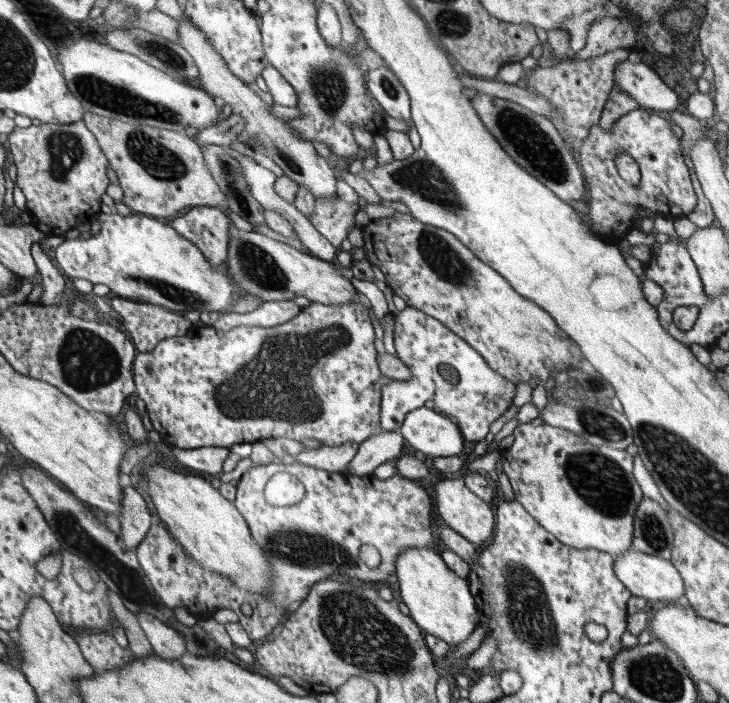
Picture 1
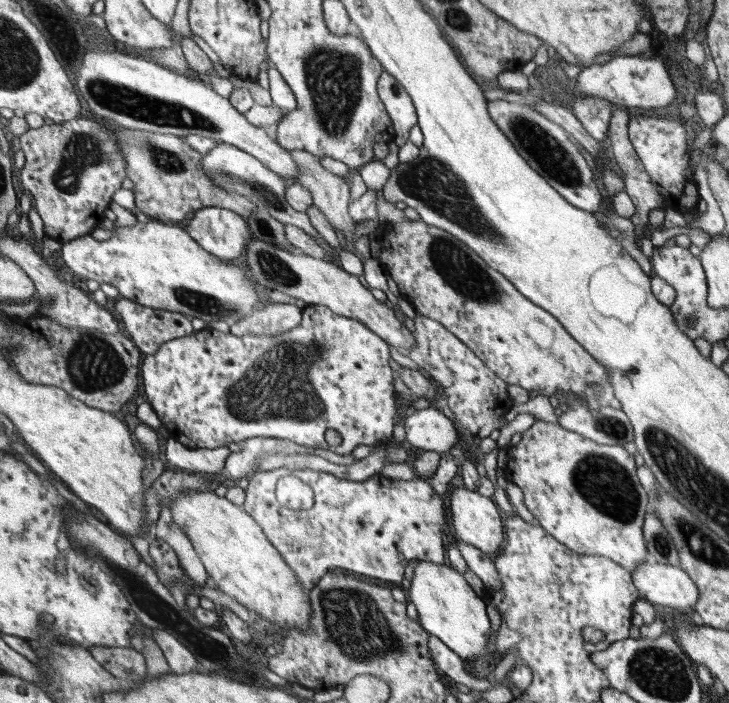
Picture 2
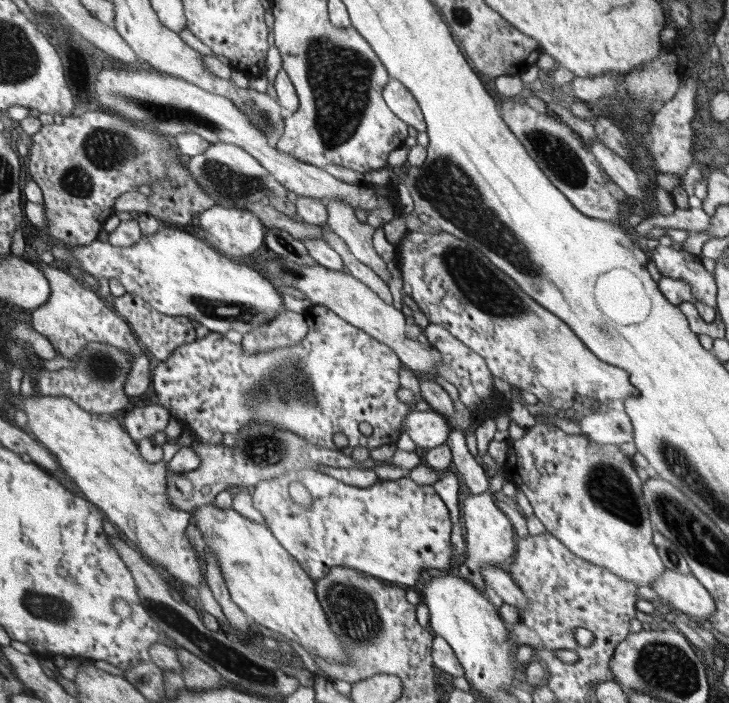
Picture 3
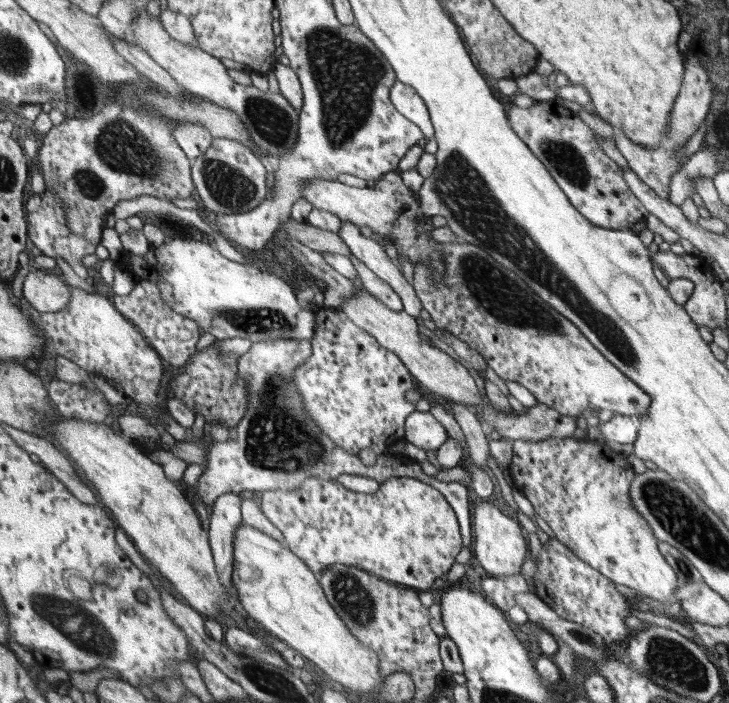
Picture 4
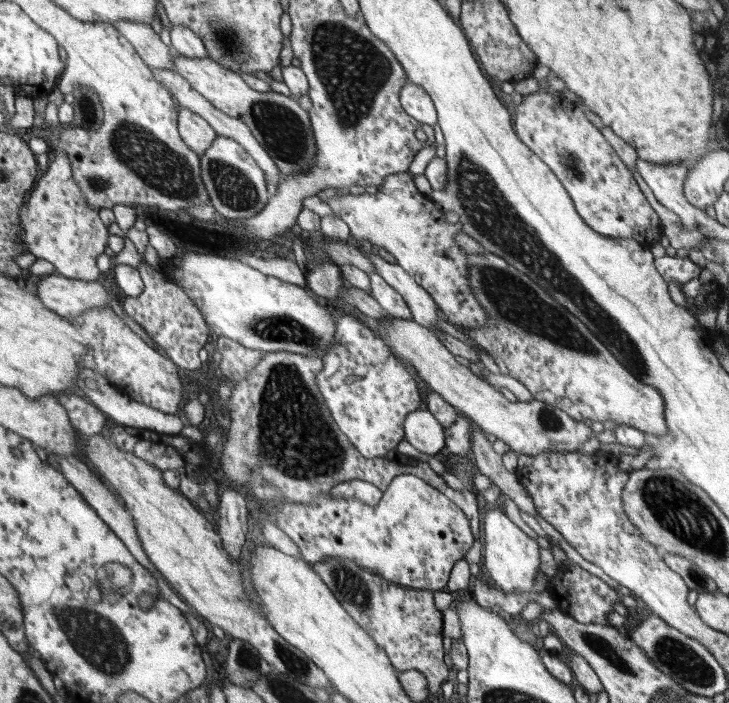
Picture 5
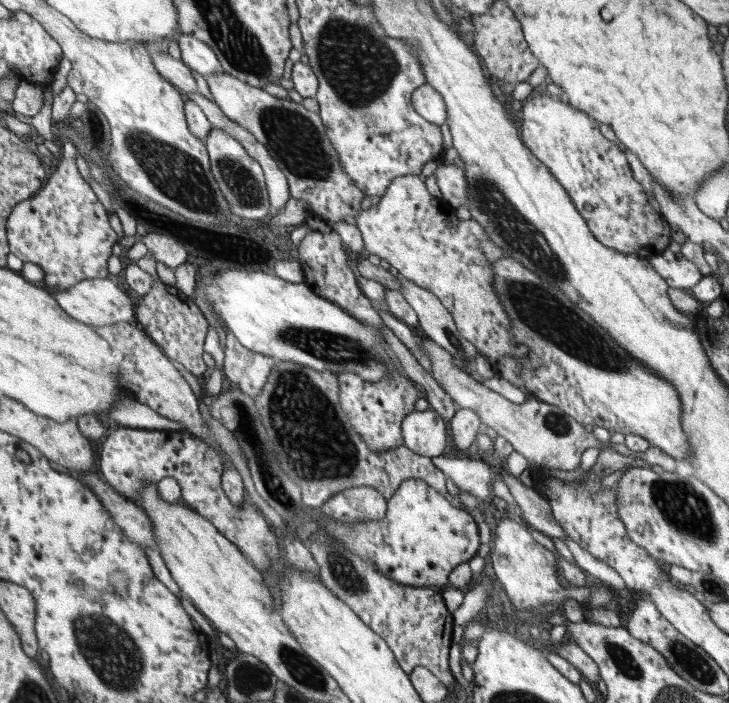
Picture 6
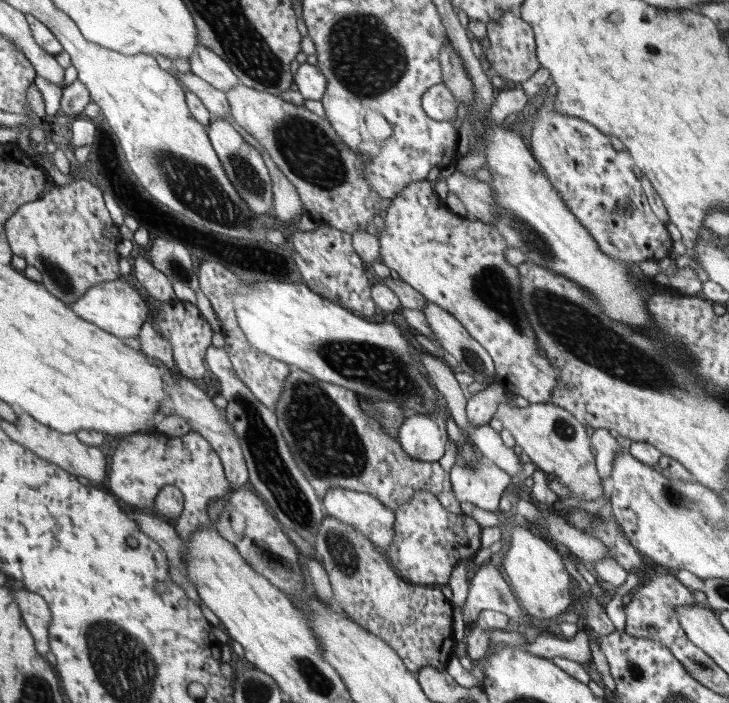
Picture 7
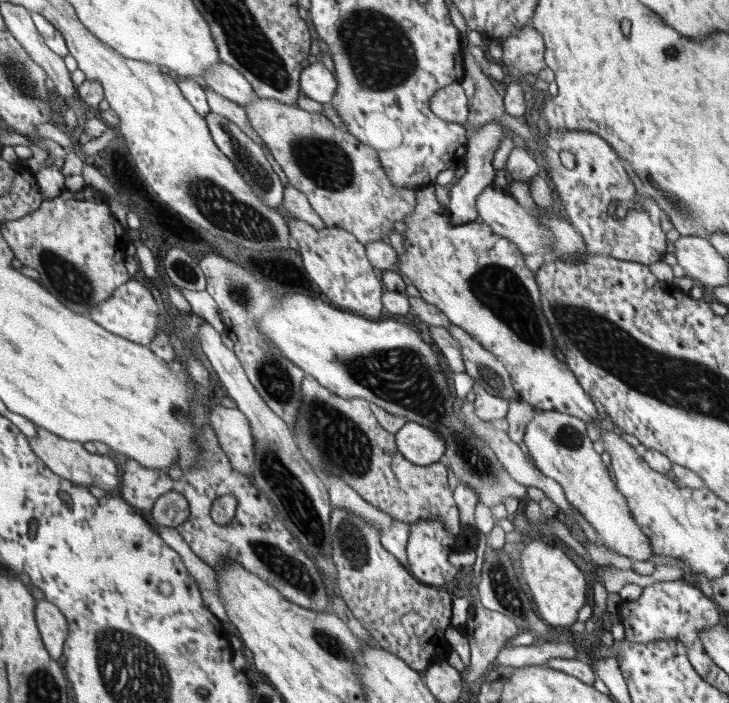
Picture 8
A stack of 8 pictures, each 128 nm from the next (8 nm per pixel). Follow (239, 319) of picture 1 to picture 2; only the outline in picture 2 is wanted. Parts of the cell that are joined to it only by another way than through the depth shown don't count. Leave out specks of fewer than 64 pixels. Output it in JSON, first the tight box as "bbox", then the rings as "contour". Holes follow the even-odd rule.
{"bbox":[231,301,304,336],"contour":[[[267,301],[256,312],[250,313],[250,316],[232,324],[231,333],[234,336],[282,334],[296,328],[302,318],[304,318],[303,309],[294,306],[294,302],[272,303]]]}

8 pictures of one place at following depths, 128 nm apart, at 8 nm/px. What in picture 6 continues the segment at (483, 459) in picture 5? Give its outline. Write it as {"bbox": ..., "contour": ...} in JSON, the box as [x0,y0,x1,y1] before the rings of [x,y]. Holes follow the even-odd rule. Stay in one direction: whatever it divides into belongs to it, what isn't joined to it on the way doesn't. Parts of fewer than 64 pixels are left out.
{"bbox":[503,469,566,539],"contour":[[[505,469],[503,475],[504,482],[520,506],[529,526],[547,537],[566,539],[566,532],[556,521],[550,503],[536,492],[534,487],[526,487],[518,477],[509,475]]]}

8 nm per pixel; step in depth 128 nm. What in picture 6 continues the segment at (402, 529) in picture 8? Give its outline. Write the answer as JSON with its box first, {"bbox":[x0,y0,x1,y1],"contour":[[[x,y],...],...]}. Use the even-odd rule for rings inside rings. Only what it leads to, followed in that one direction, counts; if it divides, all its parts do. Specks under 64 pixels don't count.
{"bbox":[319,486,388,521],"contour":[[[358,486],[337,492],[319,508],[319,513],[336,521],[382,521],[388,510],[383,493],[370,486]]]}

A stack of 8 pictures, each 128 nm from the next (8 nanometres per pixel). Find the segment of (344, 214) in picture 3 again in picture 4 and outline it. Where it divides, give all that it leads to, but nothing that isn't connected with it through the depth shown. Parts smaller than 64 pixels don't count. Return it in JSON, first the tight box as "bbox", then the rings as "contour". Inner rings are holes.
{"bbox":[338,220,424,319],"contour":[[[342,220],[338,234],[354,257],[361,260],[399,294],[403,302],[403,311],[419,319],[424,307],[413,284],[406,281],[402,270],[386,255],[382,241],[376,237],[362,236],[358,227],[353,221]]]}

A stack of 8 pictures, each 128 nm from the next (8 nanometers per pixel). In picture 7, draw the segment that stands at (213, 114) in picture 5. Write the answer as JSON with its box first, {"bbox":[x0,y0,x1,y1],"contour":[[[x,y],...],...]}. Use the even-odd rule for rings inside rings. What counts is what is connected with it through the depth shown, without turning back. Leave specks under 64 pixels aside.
{"bbox":[262,151,305,222],"contour":[[[267,151],[262,153],[265,163],[269,165],[269,173],[273,179],[274,215],[279,222],[292,220],[295,216],[301,216],[305,212],[302,199],[296,192],[296,188],[284,176],[284,173],[270,159]]]}

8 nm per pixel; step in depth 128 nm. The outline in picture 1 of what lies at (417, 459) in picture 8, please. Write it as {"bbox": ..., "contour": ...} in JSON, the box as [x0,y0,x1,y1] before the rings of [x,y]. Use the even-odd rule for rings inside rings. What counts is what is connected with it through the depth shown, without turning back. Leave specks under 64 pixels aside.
{"bbox":[399,407,464,459],"contour":[[[427,407],[411,411],[399,432],[412,449],[433,459],[454,457],[464,446],[458,426],[442,412]]]}

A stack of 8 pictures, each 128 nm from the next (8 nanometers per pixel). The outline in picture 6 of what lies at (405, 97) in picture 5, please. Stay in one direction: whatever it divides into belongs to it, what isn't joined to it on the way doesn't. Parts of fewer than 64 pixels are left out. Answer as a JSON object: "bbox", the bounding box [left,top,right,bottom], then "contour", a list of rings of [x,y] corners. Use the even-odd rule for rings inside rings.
{"bbox":[412,82,447,126],"contour":[[[429,82],[413,92],[412,103],[416,111],[431,123],[441,126],[447,122],[444,97]]]}

